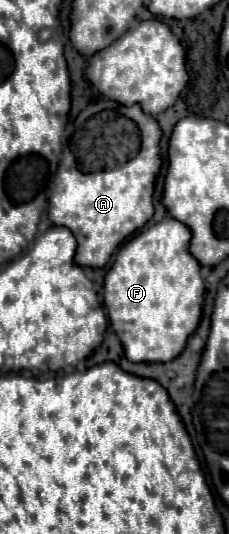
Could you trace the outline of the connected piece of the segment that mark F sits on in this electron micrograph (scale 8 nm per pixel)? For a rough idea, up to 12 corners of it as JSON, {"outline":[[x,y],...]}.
{"outline":[[190,229],[136,233],[104,277],[128,361],[182,353],[202,313]]}

